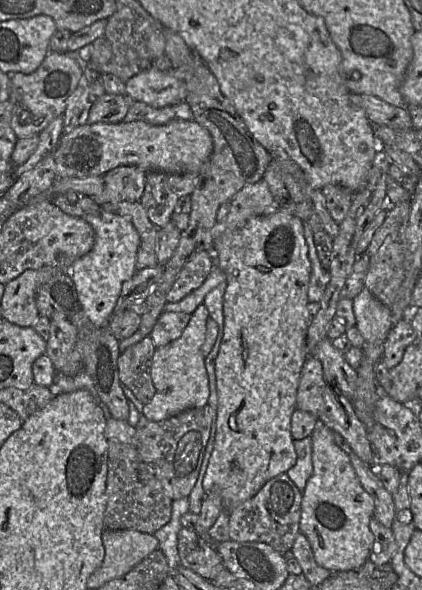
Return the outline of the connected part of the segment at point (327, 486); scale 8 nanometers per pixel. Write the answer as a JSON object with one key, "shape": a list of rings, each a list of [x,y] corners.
{"shape":[[[317,420],[311,434],[313,473],[302,493],[299,530],[307,537],[316,563],[340,572],[358,568],[369,558],[374,542],[369,528],[374,501],[361,486],[349,455],[335,444],[333,433]]]}

